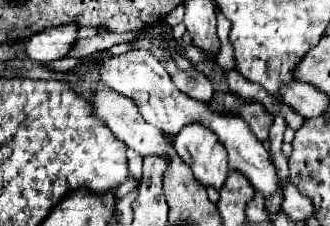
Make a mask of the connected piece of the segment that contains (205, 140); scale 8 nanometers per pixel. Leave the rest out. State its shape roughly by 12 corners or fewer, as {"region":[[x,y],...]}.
{"region":[[186,124],[174,150],[202,186],[222,188],[228,158],[208,126]]}

